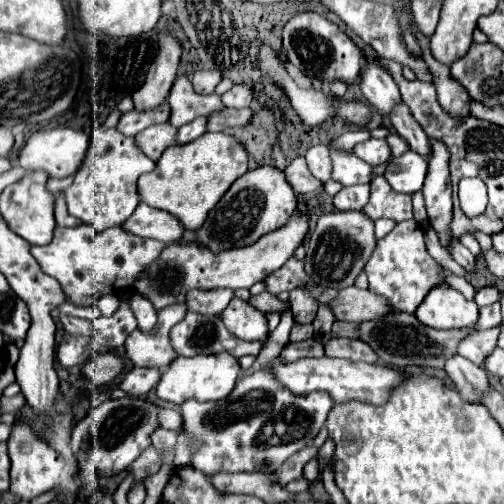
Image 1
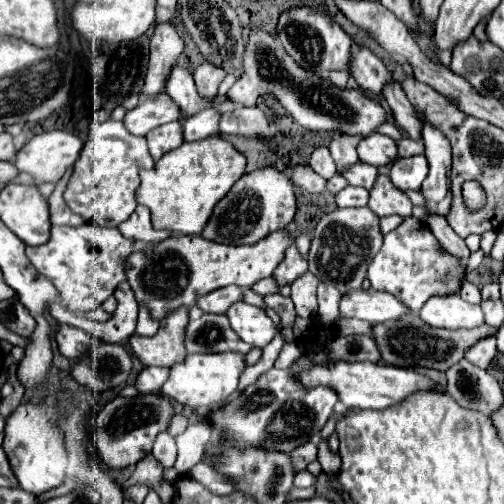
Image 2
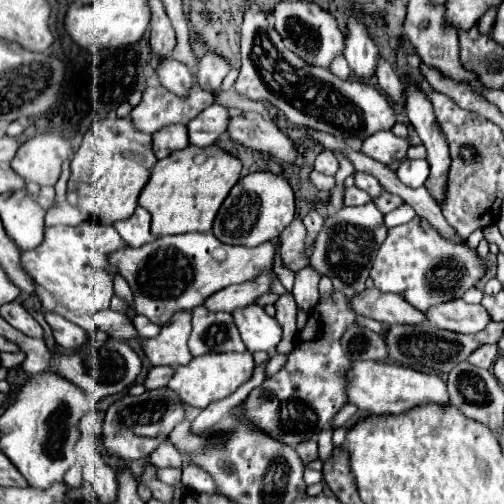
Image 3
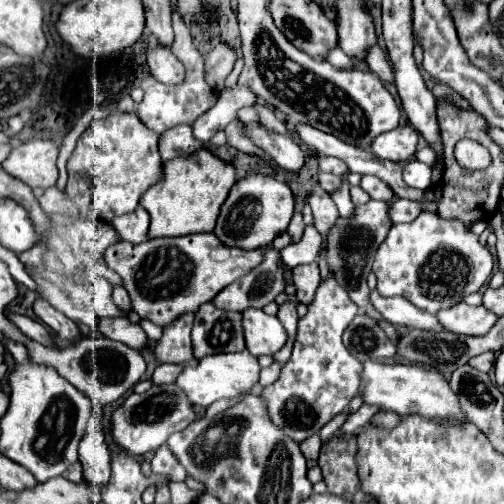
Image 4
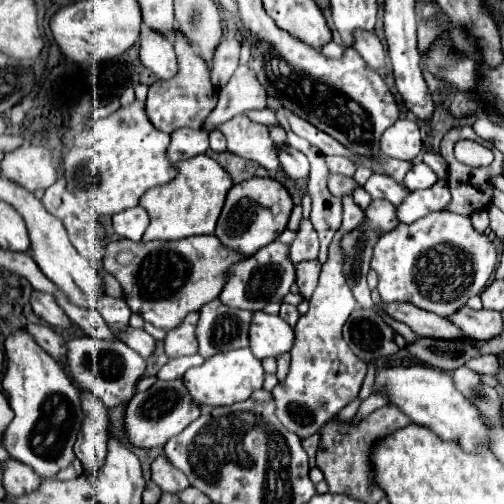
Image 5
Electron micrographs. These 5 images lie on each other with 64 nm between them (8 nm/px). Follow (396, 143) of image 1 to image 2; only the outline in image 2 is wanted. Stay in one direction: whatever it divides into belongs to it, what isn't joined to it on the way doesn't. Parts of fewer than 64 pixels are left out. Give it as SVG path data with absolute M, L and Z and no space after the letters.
M408 137L396 141L400 157L410 157L424 153L423 142L416 142Z

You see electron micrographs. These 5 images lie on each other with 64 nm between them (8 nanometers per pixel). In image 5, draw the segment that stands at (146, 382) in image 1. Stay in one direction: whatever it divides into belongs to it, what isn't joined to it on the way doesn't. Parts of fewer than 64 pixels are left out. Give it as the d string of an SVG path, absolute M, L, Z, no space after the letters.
M194 354L194 356L186 356L186 358L176 358L176 360L168 360L168 364L164 364L158 370L158 380L178 380L182 378L182 374L192 368L192 366L200 366L204 362L202 356Z

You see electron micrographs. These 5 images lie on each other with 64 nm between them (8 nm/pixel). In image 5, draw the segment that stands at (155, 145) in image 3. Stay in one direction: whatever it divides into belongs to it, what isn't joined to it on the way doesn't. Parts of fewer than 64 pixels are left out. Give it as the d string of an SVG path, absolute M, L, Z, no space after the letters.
M178 128L176 132L170 134L170 144L168 144L168 160L178 162L186 160L198 154L204 154L208 150L208 134L202 130L192 130L192 128Z

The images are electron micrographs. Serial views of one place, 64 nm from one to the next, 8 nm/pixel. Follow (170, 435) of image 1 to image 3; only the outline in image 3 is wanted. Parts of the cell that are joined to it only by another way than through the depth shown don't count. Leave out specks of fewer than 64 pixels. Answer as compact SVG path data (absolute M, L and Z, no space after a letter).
M166 438L164 442L160 442L160 446L150 454L150 460L154 462L154 466L158 468L166 468L166 466L174 466L174 468L180 468L180 452L176 450L174 444L170 444L170 440Z

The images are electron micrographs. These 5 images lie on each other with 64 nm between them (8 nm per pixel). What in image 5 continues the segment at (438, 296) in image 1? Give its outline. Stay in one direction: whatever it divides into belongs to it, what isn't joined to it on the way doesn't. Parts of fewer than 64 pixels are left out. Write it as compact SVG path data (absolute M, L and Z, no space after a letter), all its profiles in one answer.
M468 306L460 308L460 312L448 316L448 320L452 324L456 324L456 328L460 328L466 336L478 338L478 340L486 340L496 336L498 332L502 332L502 318L500 312L494 310L472 310Z

